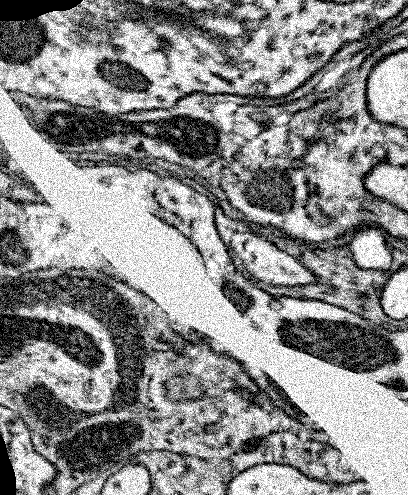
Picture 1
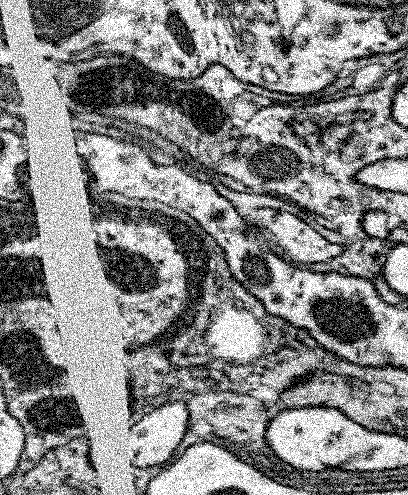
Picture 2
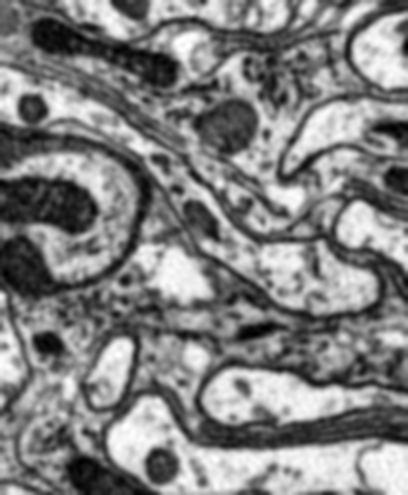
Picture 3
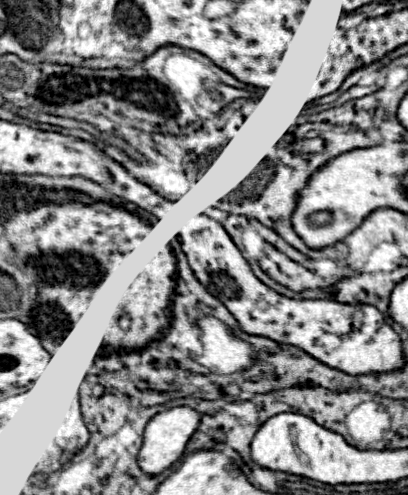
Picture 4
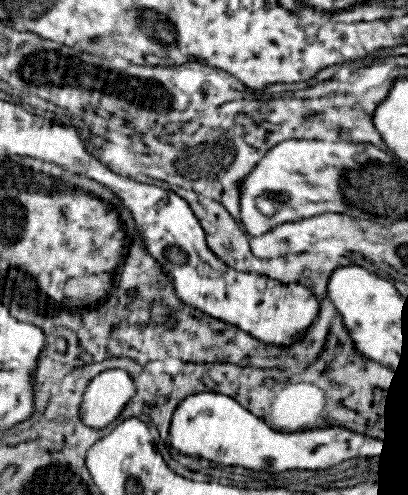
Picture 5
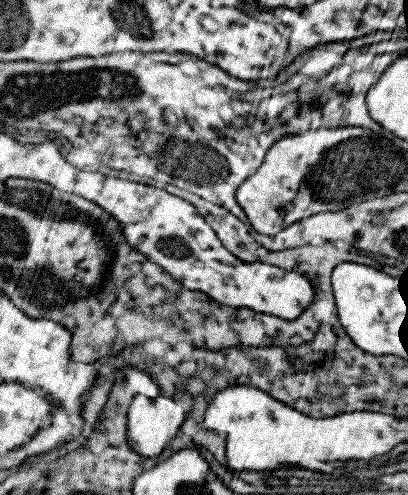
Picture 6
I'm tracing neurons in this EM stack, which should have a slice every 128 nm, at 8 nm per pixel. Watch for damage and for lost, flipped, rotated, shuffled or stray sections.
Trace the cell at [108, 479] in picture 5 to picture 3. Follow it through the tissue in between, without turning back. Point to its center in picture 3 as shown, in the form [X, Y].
[149, 445]

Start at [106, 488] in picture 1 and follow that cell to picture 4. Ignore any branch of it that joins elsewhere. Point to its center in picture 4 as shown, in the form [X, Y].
[167, 436]

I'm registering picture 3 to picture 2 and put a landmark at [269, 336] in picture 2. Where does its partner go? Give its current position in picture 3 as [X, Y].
[215, 285]

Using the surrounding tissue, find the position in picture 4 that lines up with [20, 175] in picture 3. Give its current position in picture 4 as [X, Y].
[26, 236]

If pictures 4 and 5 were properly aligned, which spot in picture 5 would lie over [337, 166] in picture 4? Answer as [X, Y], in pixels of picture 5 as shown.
[296, 161]

